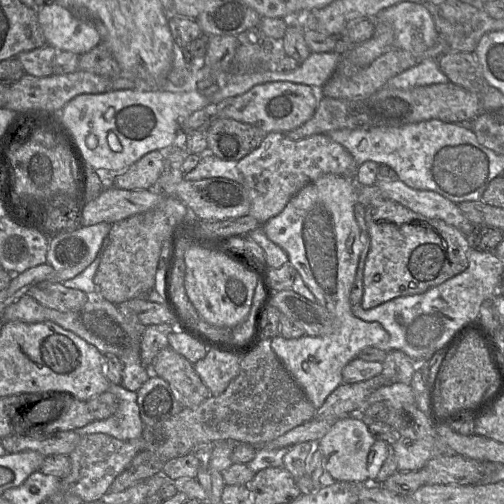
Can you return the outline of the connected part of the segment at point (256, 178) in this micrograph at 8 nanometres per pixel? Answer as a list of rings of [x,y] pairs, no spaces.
[[[270,132],[253,152],[237,162],[237,168],[243,175],[243,186],[247,190],[250,202],[249,215],[264,224],[278,215],[286,207],[290,199],[304,186],[328,174],[355,179],[358,164],[351,153],[341,144],[333,141],[327,134],[314,134],[300,140],[290,139],[286,132]]]

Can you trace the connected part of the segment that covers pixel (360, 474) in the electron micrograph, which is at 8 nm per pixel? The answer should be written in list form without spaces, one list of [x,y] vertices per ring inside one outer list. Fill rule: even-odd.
[[[357,415],[337,420],[329,431],[317,442],[322,453],[322,465],[326,472],[326,481],[347,483],[369,483],[368,454],[376,442],[370,433],[368,424]]]

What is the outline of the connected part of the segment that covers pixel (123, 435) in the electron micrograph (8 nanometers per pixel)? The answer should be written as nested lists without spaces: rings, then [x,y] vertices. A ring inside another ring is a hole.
[[[110,383],[109,390],[119,399],[117,412],[105,419],[95,420],[88,425],[75,430],[82,435],[103,433],[122,441],[142,437],[144,424],[137,403],[137,393],[130,391],[121,384]]]

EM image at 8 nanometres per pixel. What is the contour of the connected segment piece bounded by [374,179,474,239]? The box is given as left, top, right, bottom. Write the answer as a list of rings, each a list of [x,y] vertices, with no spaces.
[[[377,179],[374,185],[380,189],[384,199],[396,201],[425,217],[443,220],[470,238],[474,226],[463,215],[458,204],[440,194],[430,190],[413,189],[399,179]]]

